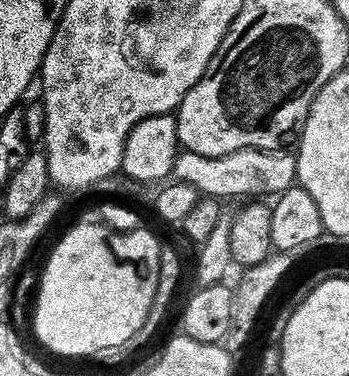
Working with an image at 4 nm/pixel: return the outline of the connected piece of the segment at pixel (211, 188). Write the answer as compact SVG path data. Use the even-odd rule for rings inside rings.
M181 149L172 165L171 177L193 186L197 195L219 200L264 196L260 194L275 196L290 189L296 182L296 156L284 150L239 150L221 158L211 158Z

